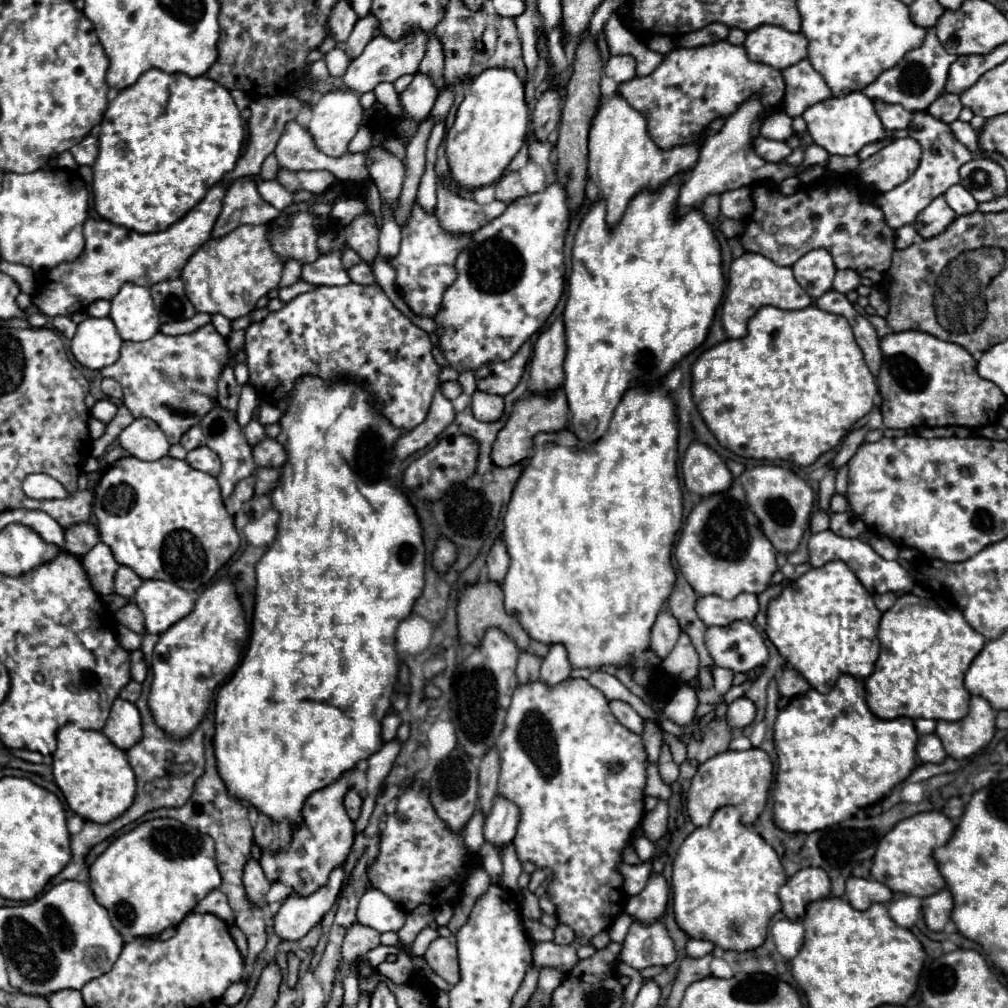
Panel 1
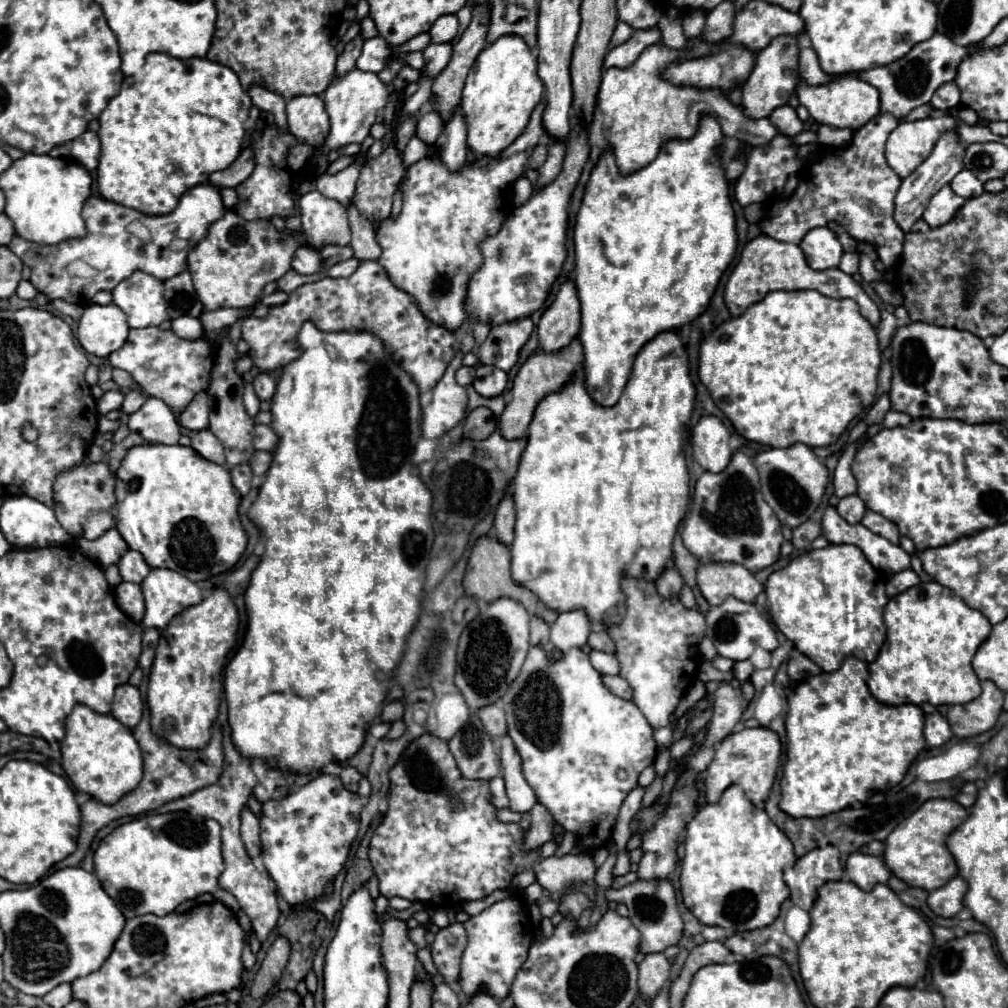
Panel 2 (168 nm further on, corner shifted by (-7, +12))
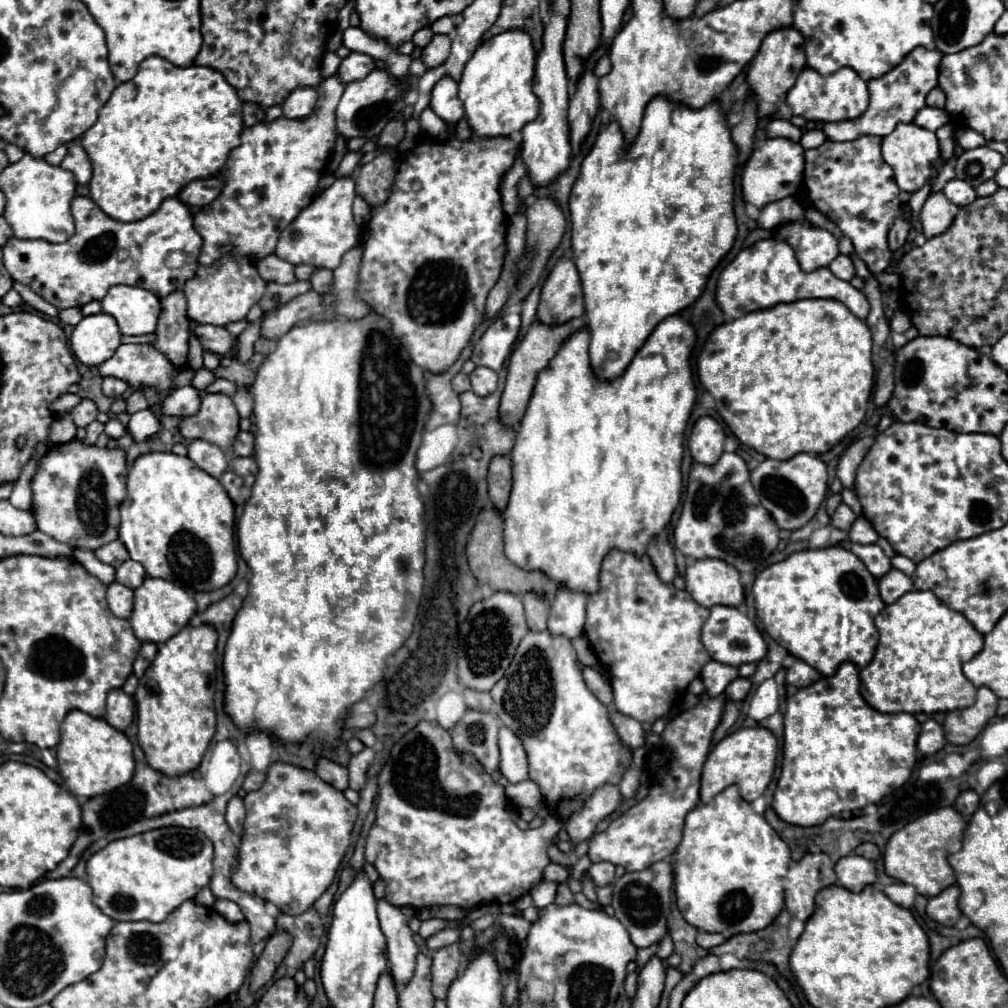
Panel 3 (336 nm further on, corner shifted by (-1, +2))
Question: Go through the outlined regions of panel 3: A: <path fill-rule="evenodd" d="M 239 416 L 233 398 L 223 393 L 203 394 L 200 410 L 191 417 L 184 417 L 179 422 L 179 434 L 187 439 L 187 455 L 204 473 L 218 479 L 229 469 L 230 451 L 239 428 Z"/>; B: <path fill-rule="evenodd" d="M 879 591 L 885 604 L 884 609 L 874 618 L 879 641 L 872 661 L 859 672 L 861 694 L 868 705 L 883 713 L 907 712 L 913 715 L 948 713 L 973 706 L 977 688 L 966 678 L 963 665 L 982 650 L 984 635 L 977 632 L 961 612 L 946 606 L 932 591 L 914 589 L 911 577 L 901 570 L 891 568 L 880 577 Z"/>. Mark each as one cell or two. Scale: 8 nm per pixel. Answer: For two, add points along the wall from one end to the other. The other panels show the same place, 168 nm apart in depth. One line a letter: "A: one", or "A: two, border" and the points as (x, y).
A: two, border (188, 442), (191, 439), (203, 439), (215, 443), (229, 452)
B: two, border (913, 589), (899, 597), (885, 605)

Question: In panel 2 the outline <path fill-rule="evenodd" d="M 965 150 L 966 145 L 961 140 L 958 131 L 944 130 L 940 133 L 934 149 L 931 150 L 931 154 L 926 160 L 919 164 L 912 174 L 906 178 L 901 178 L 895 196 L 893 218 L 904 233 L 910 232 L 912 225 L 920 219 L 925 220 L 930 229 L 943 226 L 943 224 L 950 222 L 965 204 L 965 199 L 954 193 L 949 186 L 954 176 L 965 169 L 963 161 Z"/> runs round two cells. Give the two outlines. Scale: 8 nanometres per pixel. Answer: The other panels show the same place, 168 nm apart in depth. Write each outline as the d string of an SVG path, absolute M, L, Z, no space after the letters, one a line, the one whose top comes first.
M953 129L944 130L944 132L940 133L934 149L931 150L931 154L928 155L926 160L919 164L912 174L909 174L906 178L901 178L901 183L895 196L893 218L904 233L910 232L912 225L917 220L922 219L923 212L927 208L932 196L942 186L950 184L958 172L965 169L963 161L965 150L966 145L961 140L958 131Z
M945 184L930 199L927 208L923 212L922 219L930 226L930 229L938 228L938 226L950 222L964 204L965 199L954 193L949 184Z

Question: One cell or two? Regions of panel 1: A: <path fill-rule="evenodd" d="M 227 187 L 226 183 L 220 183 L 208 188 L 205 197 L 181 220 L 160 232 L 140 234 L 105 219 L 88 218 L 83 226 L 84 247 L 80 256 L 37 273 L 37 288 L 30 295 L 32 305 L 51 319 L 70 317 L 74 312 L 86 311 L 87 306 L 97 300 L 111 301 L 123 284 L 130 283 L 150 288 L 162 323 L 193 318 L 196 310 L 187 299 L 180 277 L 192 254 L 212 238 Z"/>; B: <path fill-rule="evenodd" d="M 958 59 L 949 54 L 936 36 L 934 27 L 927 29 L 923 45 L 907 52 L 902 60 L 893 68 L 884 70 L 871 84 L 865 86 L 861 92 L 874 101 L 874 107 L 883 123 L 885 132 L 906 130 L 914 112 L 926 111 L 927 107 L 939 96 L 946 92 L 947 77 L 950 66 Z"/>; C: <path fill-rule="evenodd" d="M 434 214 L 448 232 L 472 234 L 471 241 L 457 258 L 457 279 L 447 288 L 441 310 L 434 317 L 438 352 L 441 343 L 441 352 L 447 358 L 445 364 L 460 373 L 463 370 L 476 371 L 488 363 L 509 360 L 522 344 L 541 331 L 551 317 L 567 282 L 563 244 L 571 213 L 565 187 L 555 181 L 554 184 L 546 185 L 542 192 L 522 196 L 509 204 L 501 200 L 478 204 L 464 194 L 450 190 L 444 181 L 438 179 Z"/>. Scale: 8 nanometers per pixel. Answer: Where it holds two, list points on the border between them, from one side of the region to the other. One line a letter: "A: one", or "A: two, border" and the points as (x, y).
A: two, border (179, 279), (158, 281), (150, 288)
B: two, border (874, 101), (899, 103), (913, 112)
C: two, border (508, 204), (500, 215), (471, 233)

